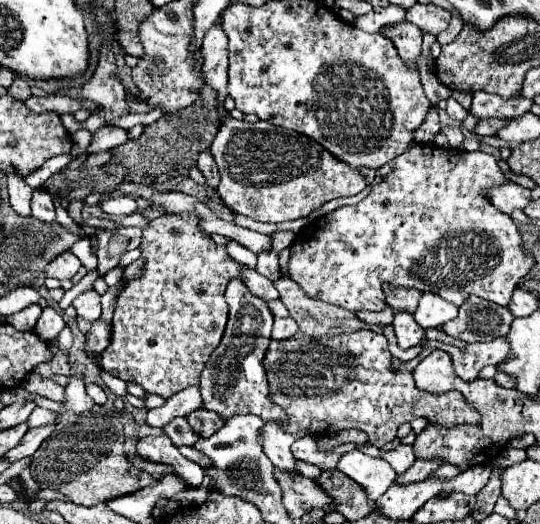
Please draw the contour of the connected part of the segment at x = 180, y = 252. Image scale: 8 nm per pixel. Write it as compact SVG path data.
M185 212L185 214L165 214L157 220L151 220L149 226L143 230L143 236L141 236L141 244L139 244L139 250L141 250L141 258L145 260L145 266L143 266L143 274L131 282L127 282L119 294L117 294L117 304L115 304L115 314L113 314L113 322L111 322L111 344L107 346L107 350L101 354L101 368L117 378L121 378L123 382L135 382L139 386L143 386L143 390L147 394L159 394L163 398L169 398L181 390L185 390L187 386L197 386L199 384L199 374L201 370L205 368L205 360L207 356L217 348L217 342L221 342L221 336L223 336L223 330L225 330L225 324L227 324L227 316L229 316L229 306L225 302L225 286L229 284L229 280L233 278L239 278L239 280L245 280L241 276L241 264L237 264L225 246L217 246L209 234L205 234L201 228L199 228L199 222L201 218L195 214L195 212Z

